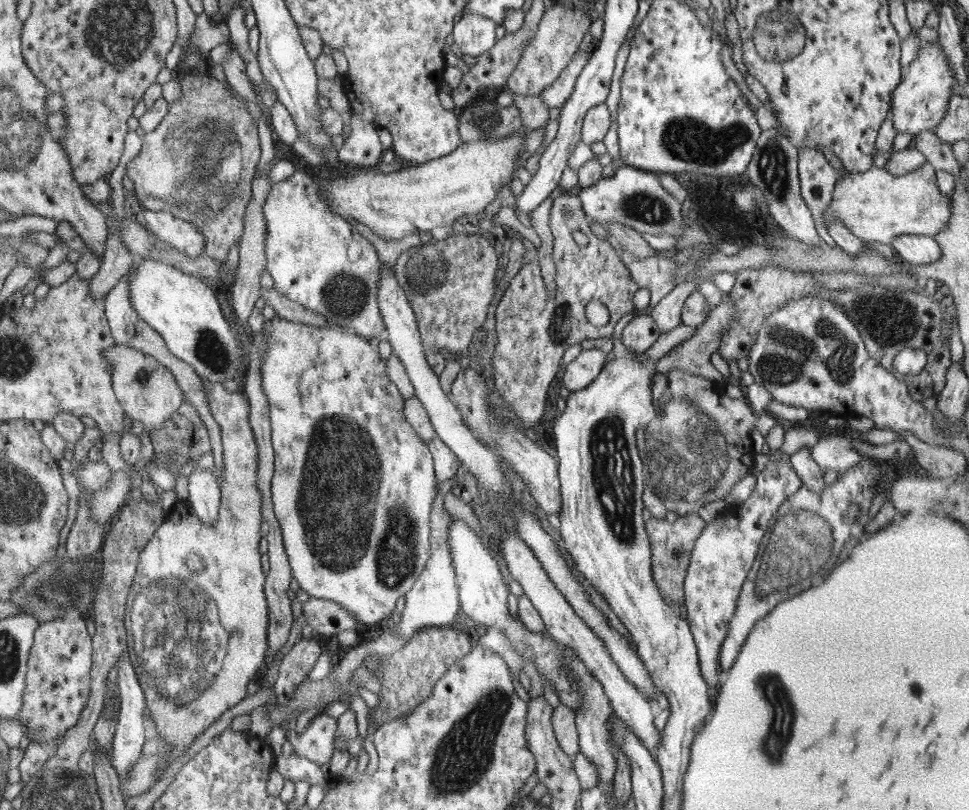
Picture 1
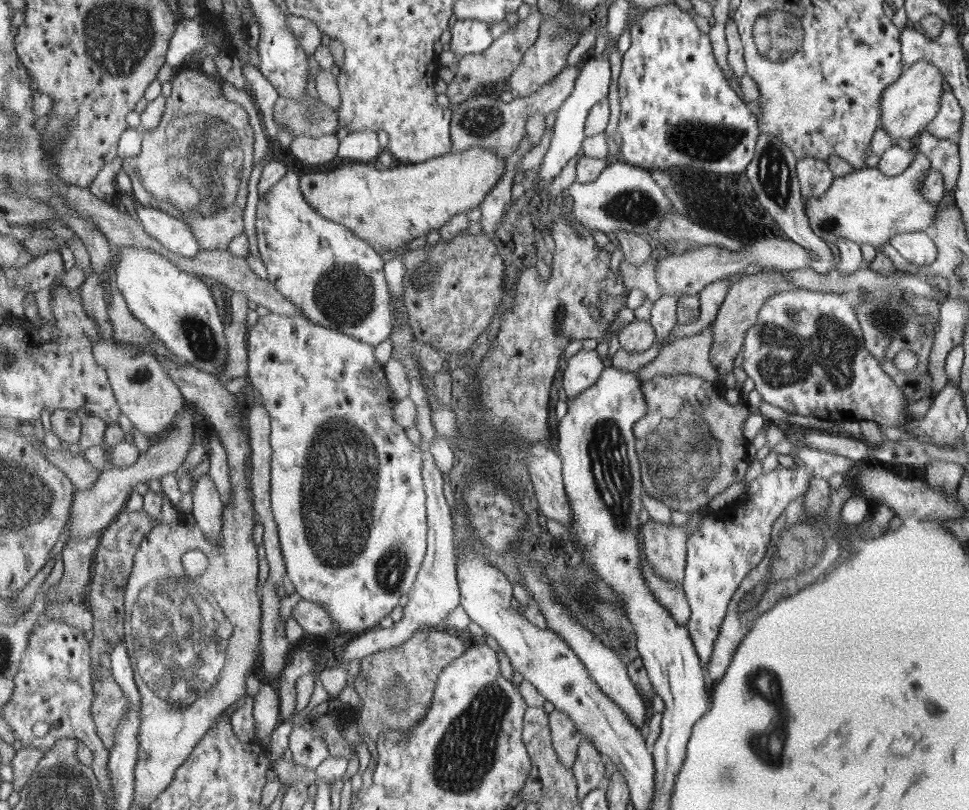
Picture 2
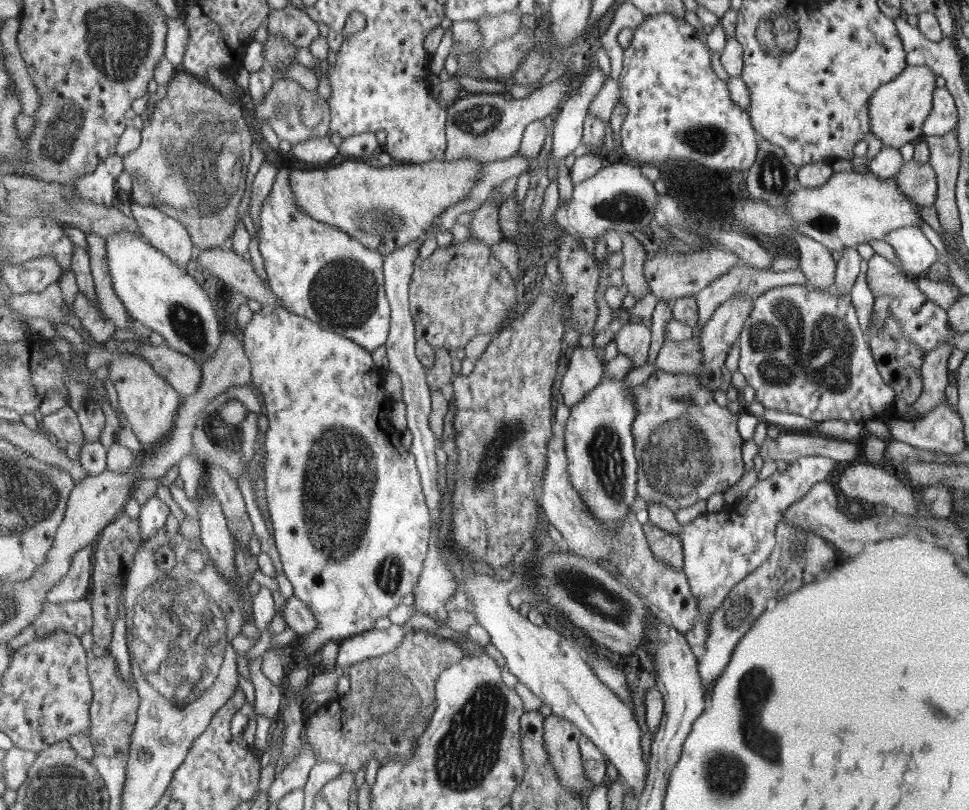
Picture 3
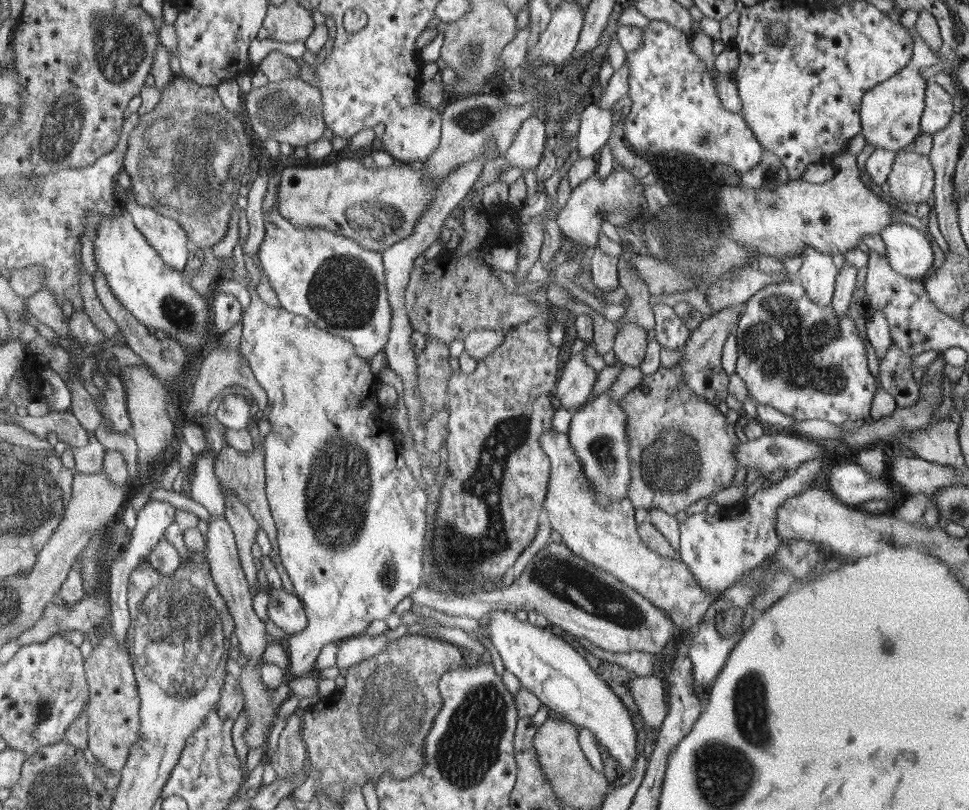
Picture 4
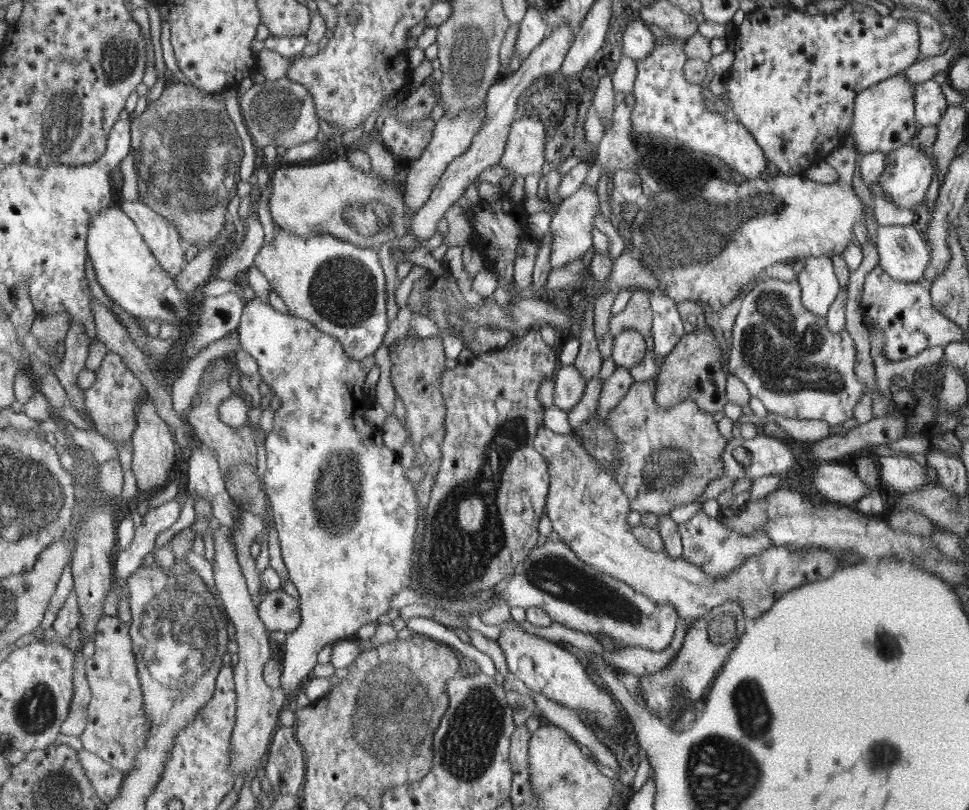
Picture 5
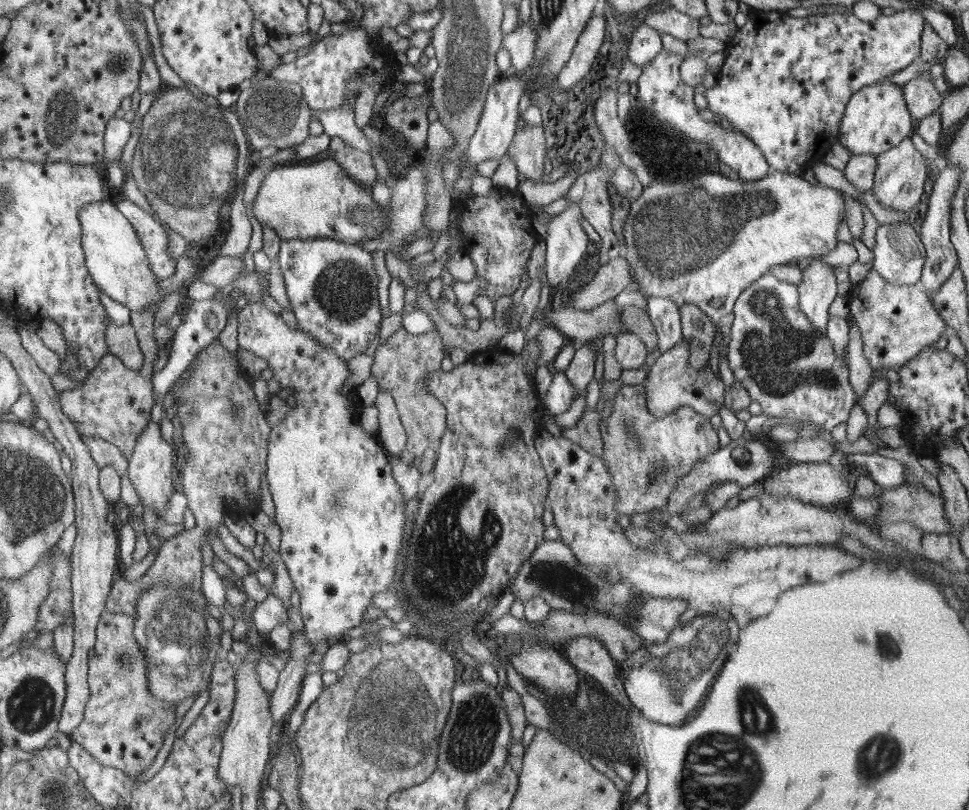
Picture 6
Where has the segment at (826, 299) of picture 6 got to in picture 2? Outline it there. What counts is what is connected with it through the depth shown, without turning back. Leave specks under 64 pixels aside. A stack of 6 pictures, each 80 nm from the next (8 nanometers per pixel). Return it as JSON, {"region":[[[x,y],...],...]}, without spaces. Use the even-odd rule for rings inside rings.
{"region":[[[759,134],[755,146],[755,156],[746,168],[746,177],[752,183],[758,206],[763,212],[769,214],[786,236],[803,246],[811,256],[810,270],[816,274],[828,274],[834,270],[831,260],[833,255],[828,247],[810,226],[804,204],[802,204],[800,184],[797,177],[797,159],[792,150],[781,142],[781,139]]]}

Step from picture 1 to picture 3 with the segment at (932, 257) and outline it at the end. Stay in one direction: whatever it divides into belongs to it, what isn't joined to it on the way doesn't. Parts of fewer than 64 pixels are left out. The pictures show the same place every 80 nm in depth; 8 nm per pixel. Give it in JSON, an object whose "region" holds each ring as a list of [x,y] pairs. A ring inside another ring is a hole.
{"region":[[[919,226],[897,228],[889,232],[884,239],[901,260],[904,274],[913,278],[925,276],[941,254]]]}

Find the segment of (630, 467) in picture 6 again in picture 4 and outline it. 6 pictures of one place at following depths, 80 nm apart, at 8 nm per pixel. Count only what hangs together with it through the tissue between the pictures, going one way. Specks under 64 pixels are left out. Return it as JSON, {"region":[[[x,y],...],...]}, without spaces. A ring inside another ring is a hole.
{"region":[[[660,367],[655,373],[642,376],[641,383],[619,403],[627,414],[626,431],[630,442],[631,484],[627,496],[634,508],[660,509],[672,516],[681,510],[690,510],[694,502],[702,502],[702,498],[732,485],[739,468],[735,452],[741,443],[734,431],[735,424],[726,424],[726,415],[716,405],[691,390],[688,380],[683,381],[681,371],[679,367]]]}

